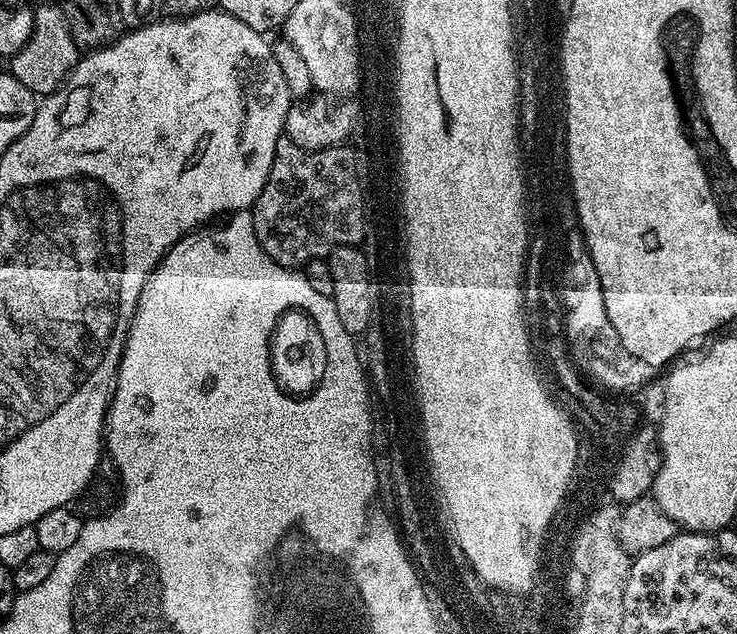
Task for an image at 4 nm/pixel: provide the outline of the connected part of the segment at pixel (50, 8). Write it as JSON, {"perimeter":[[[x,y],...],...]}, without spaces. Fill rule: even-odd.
{"perimeter":[[[59,3],[44,4],[33,11],[34,26],[26,46],[10,57],[10,71],[26,90],[30,90],[37,98],[43,98],[57,92],[64,79],[72,72],[72,68],[80,61],[82,52],[76,47],[74,38],[68,29],[68,19]]]}

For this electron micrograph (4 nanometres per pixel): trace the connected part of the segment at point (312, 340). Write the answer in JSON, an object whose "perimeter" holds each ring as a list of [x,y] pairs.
{"perimeter":[[[292,309],[274,320],[266,342],[269,375],[274,386],[282,392],[285,400],[295,404],[304,404],[304,400],[313,400],[320,387],[324,385],[323,369],[324,344],[321,327],[306,310]]]}

